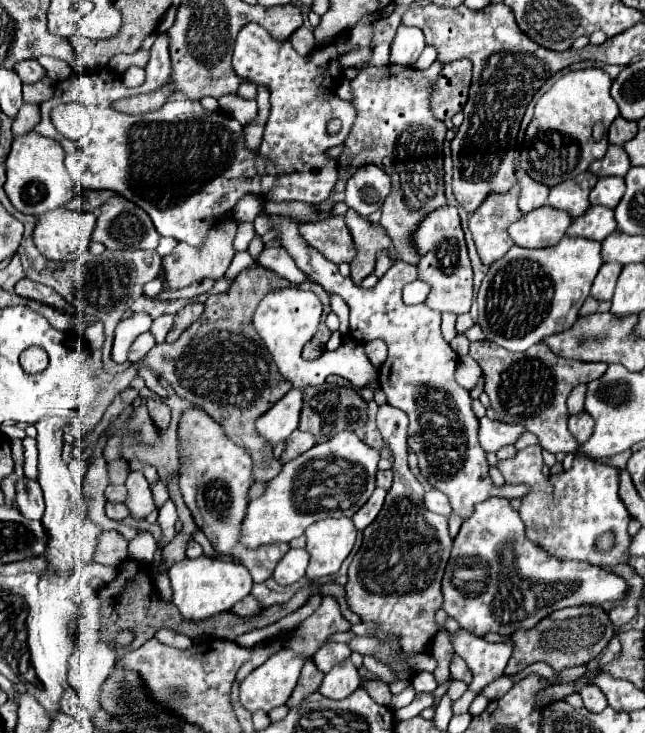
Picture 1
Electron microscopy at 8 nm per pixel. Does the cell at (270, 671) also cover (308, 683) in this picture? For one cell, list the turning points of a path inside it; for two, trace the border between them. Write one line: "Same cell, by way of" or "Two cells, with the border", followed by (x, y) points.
Two cells, with the border (286, 704), (289, 701), (290, 695), (293, 693), (293, 690), (296, 688), (302, 667), (304, 667), (308, 659)

